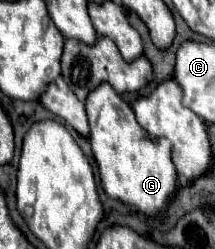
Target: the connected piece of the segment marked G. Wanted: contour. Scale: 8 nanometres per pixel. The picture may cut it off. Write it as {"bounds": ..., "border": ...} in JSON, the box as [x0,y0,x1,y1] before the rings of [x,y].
{"bounds":[86,83,178,221],"border":[[[106,83],[90,93],[86,99],[86,113],[90,121],[90,145],[100,169],[104,191],[114,199],[136,207],[140,213],[162,221],[178,183],[170,157],[170,141],[159,138],[156,141],[159,145],[156,145],[138,125],[132,107]]]}

